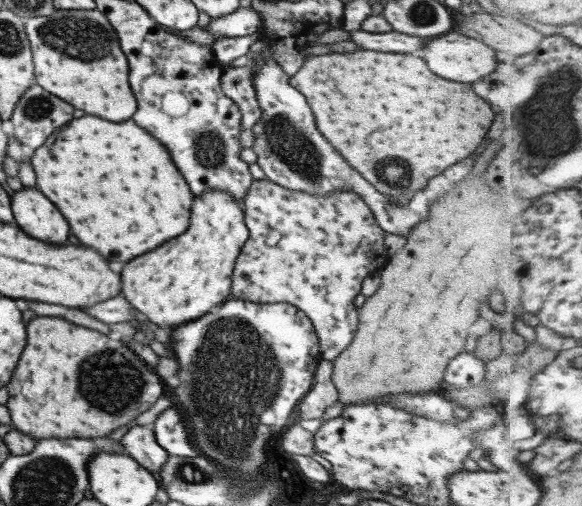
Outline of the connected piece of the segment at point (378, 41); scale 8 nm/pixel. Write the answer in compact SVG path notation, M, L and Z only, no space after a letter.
M348 31L349 39L361 49L373 49L383 53L413 53L423 41L417 37L407 37L397 31L387 33L367 33L367 31Z

